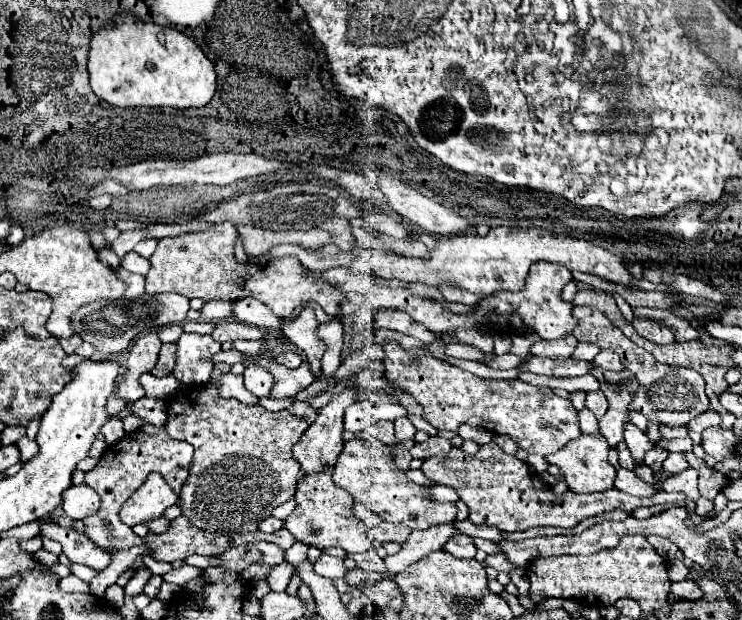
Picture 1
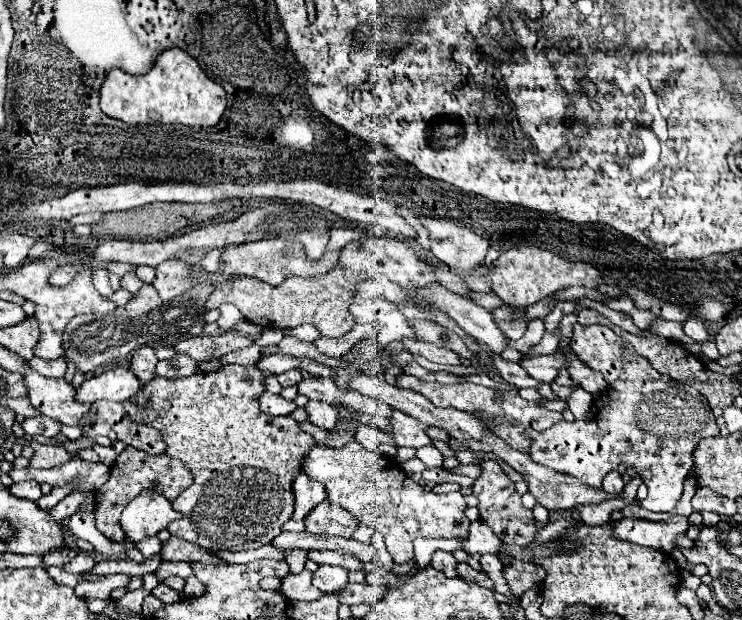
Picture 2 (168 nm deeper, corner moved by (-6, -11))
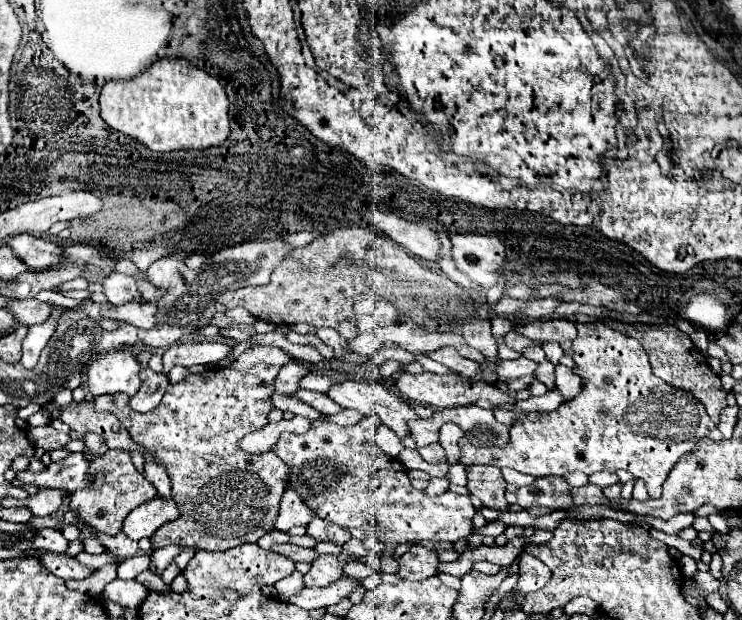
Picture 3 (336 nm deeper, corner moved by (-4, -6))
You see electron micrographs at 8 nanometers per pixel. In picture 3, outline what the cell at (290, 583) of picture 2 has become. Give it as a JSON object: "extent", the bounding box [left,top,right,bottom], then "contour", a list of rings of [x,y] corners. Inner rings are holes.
{"extent":[273,571,303,597],"contour":[[[293,571],[289,577],[283,577],[273,585],[277,589],[277,595],[281,597],[291,597],[303,589],[303,575],[299,571]]]}

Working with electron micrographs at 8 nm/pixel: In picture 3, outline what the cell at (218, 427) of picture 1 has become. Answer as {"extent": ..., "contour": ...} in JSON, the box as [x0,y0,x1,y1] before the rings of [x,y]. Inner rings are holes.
{"extent":[93,345,291,551],"contour":[[[253,345],[229,367],[217,371],[207,369],[201,375],[187,375],[183,381],[169,385],[163,401],[147,413],[133,411],[125,393],[93,397],[95,411],[113,413],[129,431],[131,439],[147,449],[153,455],[155,463],[167,469],[167,475],[171,479],[173,501],[181,511],[181,519],[175,519],[173,523],[167,523],[165,527],[155,531],[151,537],[151,549],[161,549],[173,543],[181,547],[195,547],[201,551],[227,551],[243,543],[257,543],[259,537],[273,531],[289,469],[285,469],[285,463],[279,463],[273,453],[249,455],[237,451],[237,441],[243,439],[245,433],[257,431],[259,427],[267,425],[268,415],[273,409],[271,396],[274,392],[275,375],[289,361],[291,357],[279,347]]]}

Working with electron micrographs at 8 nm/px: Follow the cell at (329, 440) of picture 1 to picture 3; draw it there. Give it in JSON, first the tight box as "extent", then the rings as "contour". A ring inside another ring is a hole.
{"extent":[275,487,313,531],"contour":[[[287,487],[287,491],[281,497],[281,509],[275,521],[275,529],[289,531],[291,527],[297,527],[297,525],[307,527],[311,519],[313,519],[313,511],[299,499],[295,491],[289,491]]]}

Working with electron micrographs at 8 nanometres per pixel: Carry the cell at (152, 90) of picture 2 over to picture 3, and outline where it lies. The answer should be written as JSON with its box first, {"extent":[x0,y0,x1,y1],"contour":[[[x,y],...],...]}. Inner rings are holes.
{"extent":[101,59,229,151],"contour":[[[161,59],[153,63],[145,73],[129,81],[109,81],[101,91],[101,117],[119,133],[139,141],[151,151],[205,151],[219,147],[227,141],[229,129],[229,101],[221,83],[205,71],[193,67],[185,59]]]}

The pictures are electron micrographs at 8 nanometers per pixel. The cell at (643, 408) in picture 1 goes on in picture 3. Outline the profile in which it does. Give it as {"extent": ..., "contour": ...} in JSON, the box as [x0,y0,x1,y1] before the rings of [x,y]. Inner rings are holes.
{"extent":[459,321,723,499],"contour":[[[603,321],[585,323],[585,325],[577,323],[575,327],[577,327],[577,337],[573,339],[573,347],[571,347],[573,361],[575,361],[573,373],[581,377],[581,391],[573,399],[563,401],[555,411],[541,413],[539,419],[535,419],[535,421],[527,419],[525,413],[501,408],[493,409],[497,421],[505,423],[511,431],[509,447],[505,447],[505,449],[475,449],[463,437],[459,441],[459,449],[461,449],[459,463],[465,467],[469,467],[469,465],[493,465],[497,469],[509,467],[509,469],[515,469],[519,473],[527,473],[533,477],[547,477],[547,475],[561,477],[569,471],[581,471],[585,475],[591,475],[597,471],[625,469],[625,471],[633,473],[633,477],[645,481],[651,499],[659,499],[661,485],[667,479],[673,465],[679,461],[679,457],[683,457],[685,453],[691,453],[701,437],[721,441],[723,435],[717,429],[717,425],[709,419],[709,415],[701,403],[693,403],[693,415],[697,415],[697,427],[693,427],[693,439],[685,439],[685,443],[661,443],[661,439],[649,439],[649,435],[633,435],[633,431],[629,431],[629,427],[625,427],[625,407],[629,407],[629,403],[637,403],[637,399],[649,399],[649,395],[677,395],[677,391],[681,391],[681,389],[667,385],[663,379],[657,379],[651,373],[649,359],[641,347],[641,343],[635,337],[625,335],[625,333],[609,327]]]}

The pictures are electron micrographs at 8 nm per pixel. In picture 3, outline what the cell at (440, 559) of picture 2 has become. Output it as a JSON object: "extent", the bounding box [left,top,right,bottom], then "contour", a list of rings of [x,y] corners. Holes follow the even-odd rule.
{"extent":[397,545,439,581],"contour":[[[411,545],[409,551],[397,559],[397,563],[397,577],[403,581],[423,581],[435,575],[439,567],[437,553],[423,545]]]}

